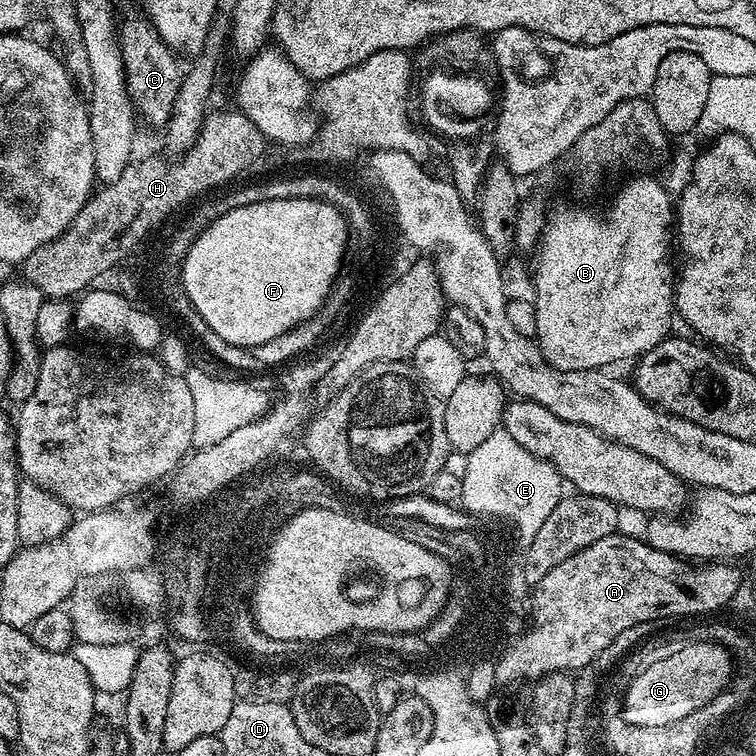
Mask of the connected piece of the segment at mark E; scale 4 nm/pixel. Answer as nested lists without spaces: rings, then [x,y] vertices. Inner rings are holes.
[[[502,428],[467,453],[462,478],[460,502],[466,512],[515,524],[523,533],[537,532],[564,495],[564,481],[556,468],[530,454]]]

